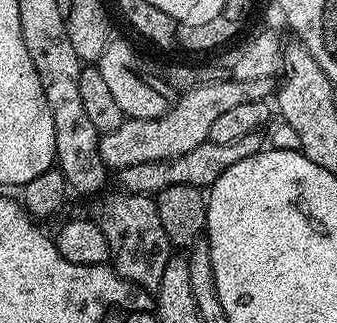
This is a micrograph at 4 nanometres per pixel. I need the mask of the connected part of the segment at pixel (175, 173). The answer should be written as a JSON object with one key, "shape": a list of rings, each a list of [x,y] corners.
{"shape":[[[258,132],[244,134],[244,138],[236,138],[234,142],[212,142],[207,139],[206,143],[196,146],[196,150],[188,150],[188,154],[180,154],[174,160],[161,160],[160,162],[142,162],[140,166],[128,166],[117,173],[118,180],[123,184],[125,191],[130,194],[157,194],[169,184],[187,184],[193,188],[209,189],[210,185],[217,184],[218,176],[228,170],[228,166],[236,166],[236,162],[244,162],[244,158],[255,156],[263,151],[264,140]]]}

